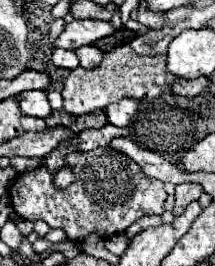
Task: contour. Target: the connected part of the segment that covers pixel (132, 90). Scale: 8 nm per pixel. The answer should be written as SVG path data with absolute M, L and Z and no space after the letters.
M128 45L114 47L104 55L100 67L96 69L76 67L70 71L70 75L64 79L64 89L62 89L64 111L72 115L84 115L96 109L104 109L106 105L112 105L124 97L134 97L140 101L154 99L168 85L166 73L168 73L166 57L142 57L132 53Z

